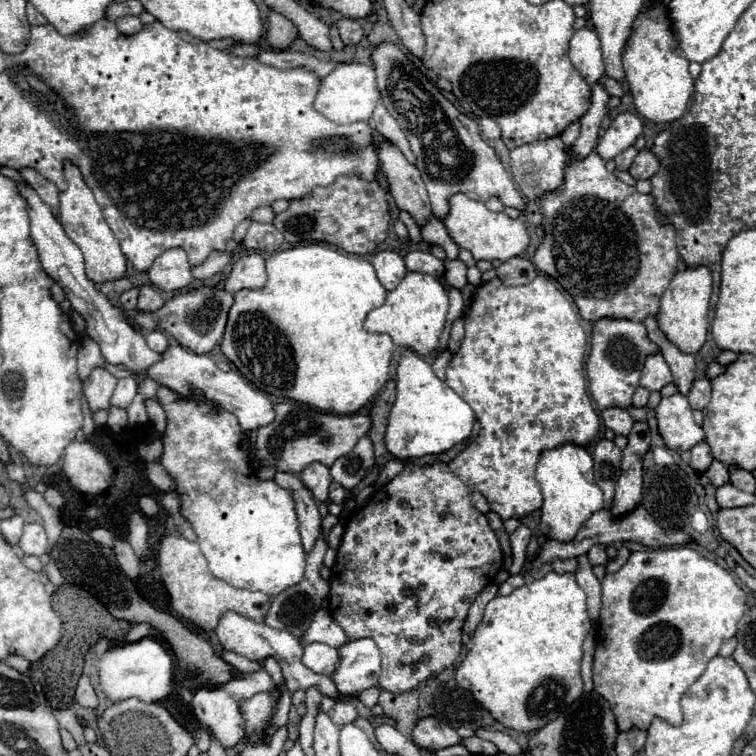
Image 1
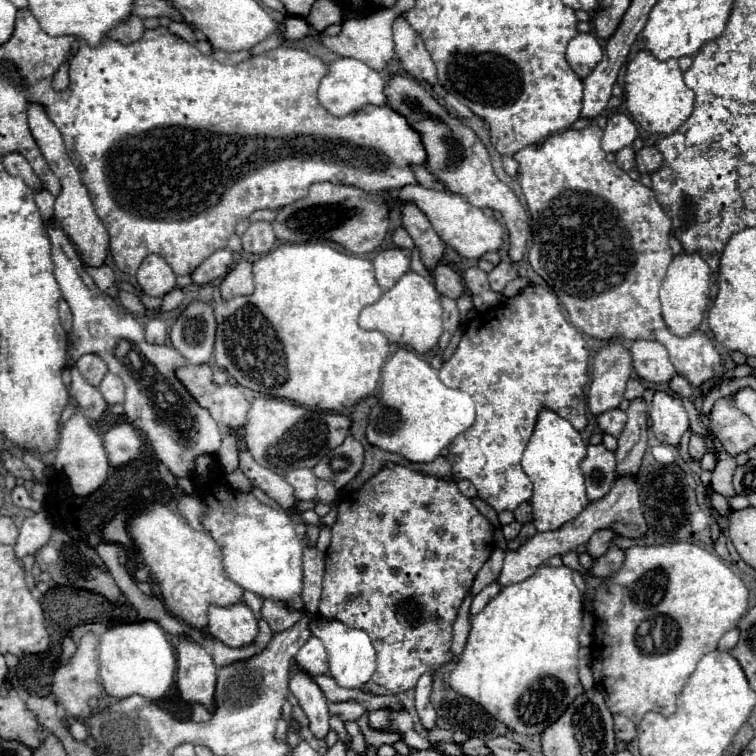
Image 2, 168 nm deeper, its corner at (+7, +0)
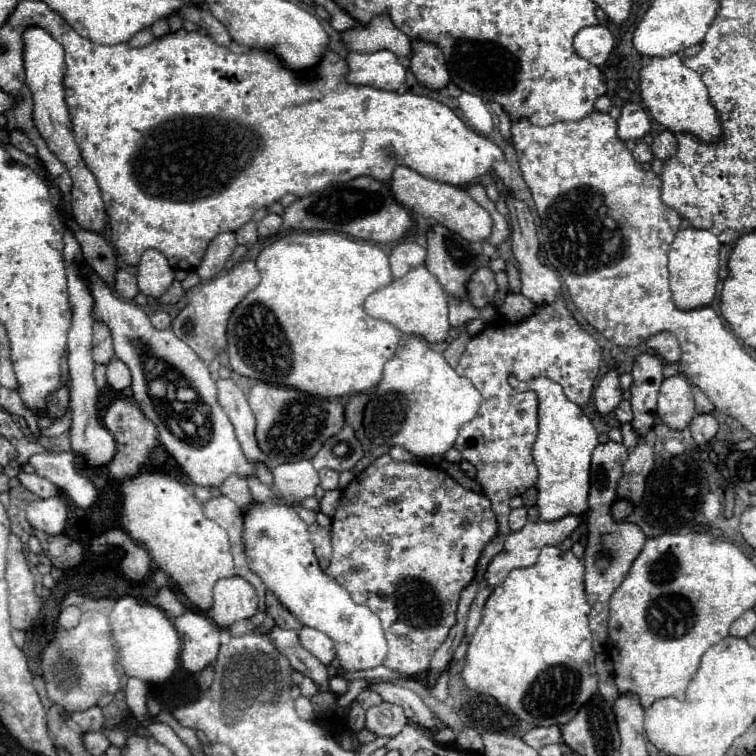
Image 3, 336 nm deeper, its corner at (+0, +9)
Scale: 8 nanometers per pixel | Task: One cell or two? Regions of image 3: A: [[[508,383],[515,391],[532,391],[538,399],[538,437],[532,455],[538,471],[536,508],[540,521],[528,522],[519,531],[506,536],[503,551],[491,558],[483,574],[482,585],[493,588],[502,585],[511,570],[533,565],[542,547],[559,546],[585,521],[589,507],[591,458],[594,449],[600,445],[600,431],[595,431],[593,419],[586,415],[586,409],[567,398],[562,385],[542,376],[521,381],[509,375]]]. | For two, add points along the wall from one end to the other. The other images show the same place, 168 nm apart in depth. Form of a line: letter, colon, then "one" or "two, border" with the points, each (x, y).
A: two, border (584, 516), (566, 514), (555, 520), (540, 521)

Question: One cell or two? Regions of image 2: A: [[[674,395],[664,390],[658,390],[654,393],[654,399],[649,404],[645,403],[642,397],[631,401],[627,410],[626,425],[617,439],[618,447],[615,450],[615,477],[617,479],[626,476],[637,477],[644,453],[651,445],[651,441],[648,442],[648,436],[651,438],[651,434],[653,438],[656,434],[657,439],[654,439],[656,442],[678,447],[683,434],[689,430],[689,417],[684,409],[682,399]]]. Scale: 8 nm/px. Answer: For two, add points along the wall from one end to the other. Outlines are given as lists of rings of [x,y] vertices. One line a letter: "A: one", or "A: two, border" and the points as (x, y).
A: two, border (648, 404), (647, 418), (650, 434)

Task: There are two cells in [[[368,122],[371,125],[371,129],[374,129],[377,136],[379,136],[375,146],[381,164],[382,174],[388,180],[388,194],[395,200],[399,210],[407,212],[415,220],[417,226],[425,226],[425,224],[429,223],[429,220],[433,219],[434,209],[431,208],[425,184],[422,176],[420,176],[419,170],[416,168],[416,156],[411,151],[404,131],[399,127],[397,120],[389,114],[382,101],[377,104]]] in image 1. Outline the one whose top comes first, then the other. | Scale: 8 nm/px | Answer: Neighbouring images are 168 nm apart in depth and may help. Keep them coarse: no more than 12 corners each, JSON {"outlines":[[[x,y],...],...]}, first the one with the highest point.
{"outlines":[[[382,101],[368,120],[377,136],[395,144],[416,165],[416,156],[397,120]],[[389,140],[375,143],[400,211],[417,226],[434,209],[416,165]]]}

